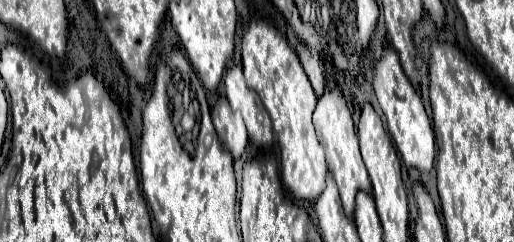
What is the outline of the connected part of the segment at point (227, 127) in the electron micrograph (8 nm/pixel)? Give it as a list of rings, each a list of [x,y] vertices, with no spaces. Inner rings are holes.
[[[220,97],[218,103],[214,105],[212,121],[218,129],[218,135],[224,147],[234,155],[234,159],[238,159],[248,145],[248,131],[246,131],[244,119],[240,117],[240,113],[232,111],[226,97]]]

